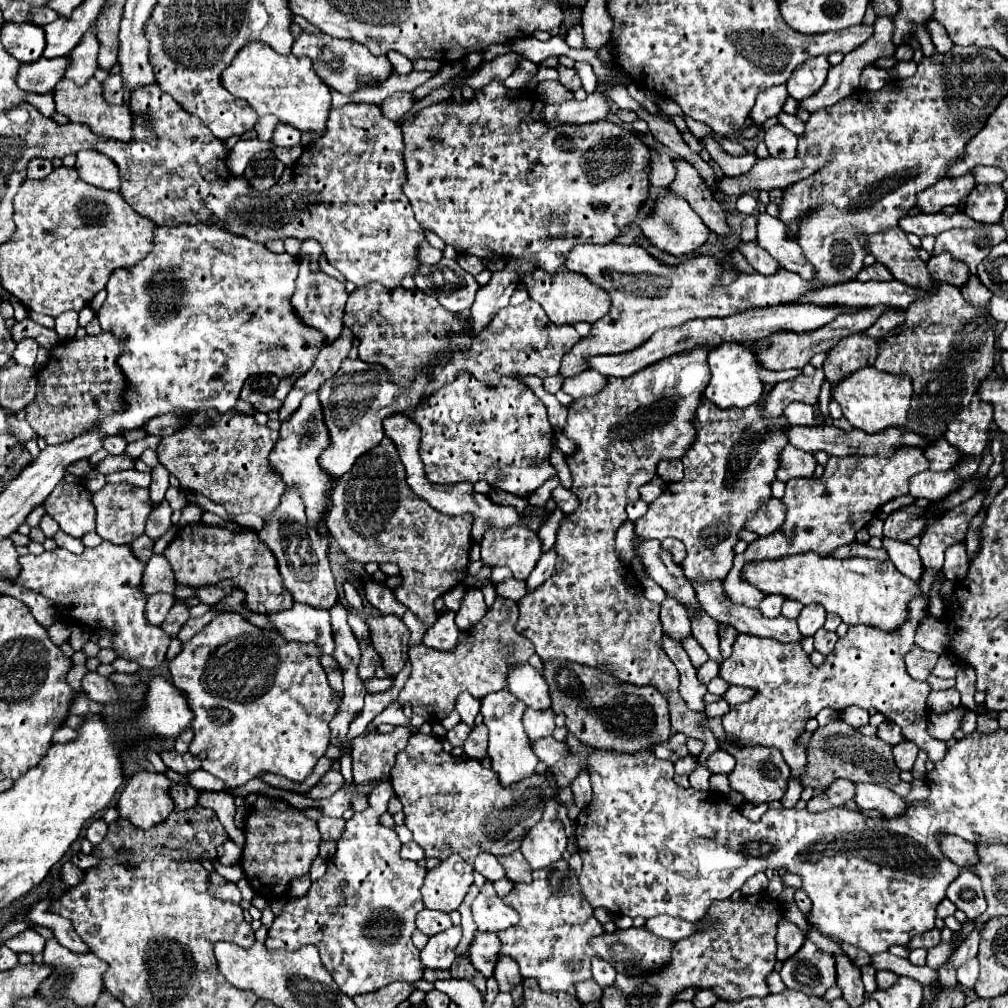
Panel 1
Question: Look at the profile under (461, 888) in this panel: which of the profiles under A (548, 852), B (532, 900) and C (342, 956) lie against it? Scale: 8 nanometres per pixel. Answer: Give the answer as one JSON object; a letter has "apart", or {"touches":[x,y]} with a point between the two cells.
{"A":"apart","B":"apart","C":{"touches":[420,889]}}

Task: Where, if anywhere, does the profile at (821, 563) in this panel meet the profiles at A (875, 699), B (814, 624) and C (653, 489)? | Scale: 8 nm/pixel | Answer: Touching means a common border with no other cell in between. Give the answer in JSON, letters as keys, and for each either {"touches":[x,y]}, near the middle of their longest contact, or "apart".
{"A":{"touches":[901,625]},"B":{"touches":[819,604]},"C":"apart"}

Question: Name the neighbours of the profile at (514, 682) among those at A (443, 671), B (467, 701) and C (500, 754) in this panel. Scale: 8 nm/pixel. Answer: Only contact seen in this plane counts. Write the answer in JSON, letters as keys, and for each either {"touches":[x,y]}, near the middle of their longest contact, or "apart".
{"A":{"touches":[510,669]},"B":"apart","C":{"touches":[515,696]}}

